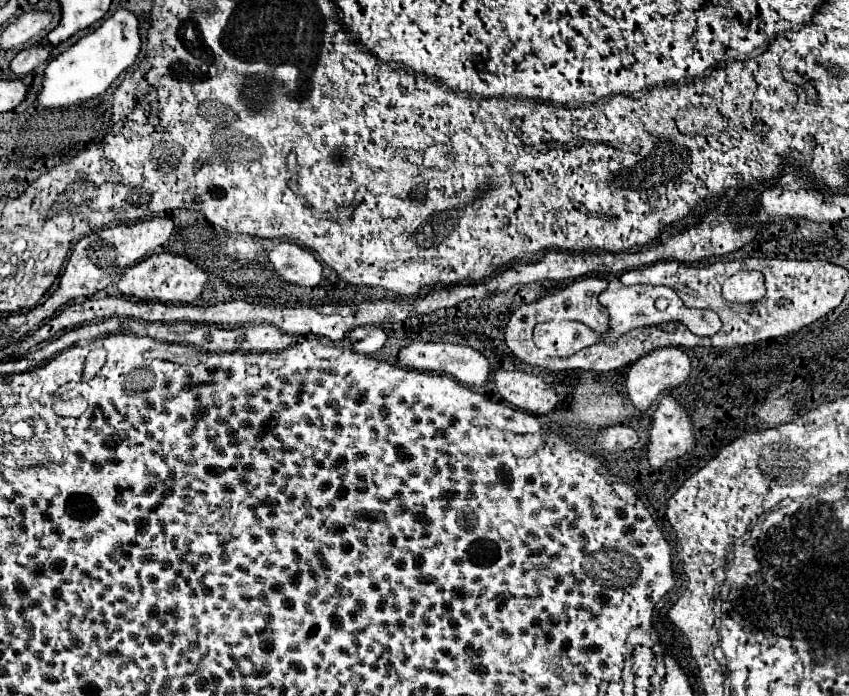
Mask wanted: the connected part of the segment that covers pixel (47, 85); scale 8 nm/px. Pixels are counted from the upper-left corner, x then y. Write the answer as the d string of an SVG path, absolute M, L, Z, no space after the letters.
M117 9L99 29L81 37L73 47L55 57L43 77L43 89L37 97L43 107L69 107L103 93L127 67L131 67L141 51L139 19L129 9Z

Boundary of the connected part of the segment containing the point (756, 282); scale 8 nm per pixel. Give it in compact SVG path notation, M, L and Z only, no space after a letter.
M749 271L749 273L737 273L733 277L729 277L729 281L725 281L725 289L723 289L723 297L727 301L759 301L765 295L765 285L763 285L763 277L757 271Z

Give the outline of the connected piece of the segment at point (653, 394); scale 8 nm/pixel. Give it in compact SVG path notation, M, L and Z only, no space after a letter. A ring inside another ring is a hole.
M663 347L661 351L651 351L645 357L641 357L627 373L627 391L633 405L639 411L639 415L643 417L645 411L653 405L653 401L659 395L671 393L677 387L681 387L681 383L689 377L691 373L691 365L689 365L689 357L679 351L679 347Z

